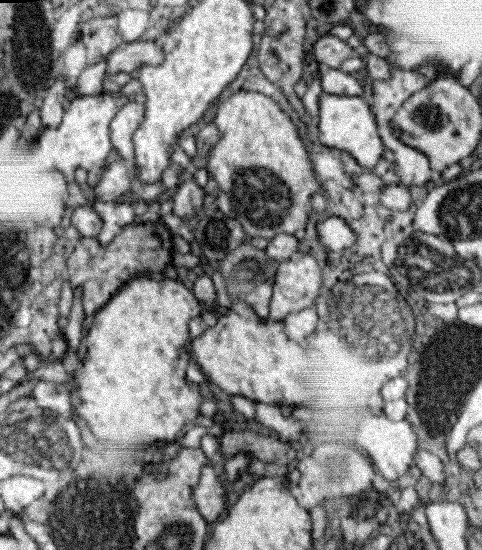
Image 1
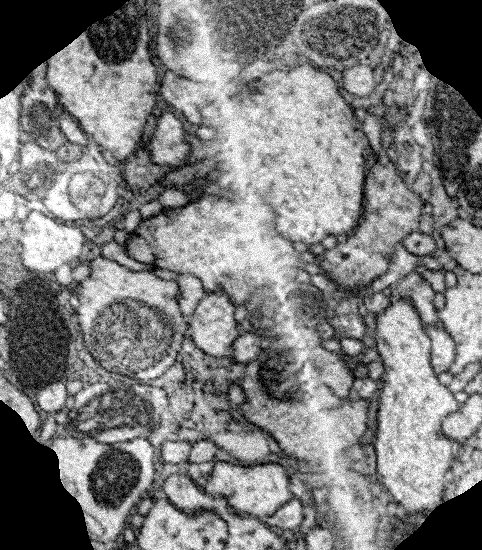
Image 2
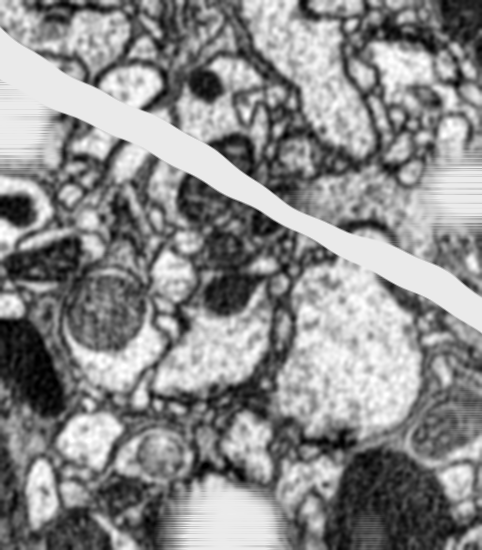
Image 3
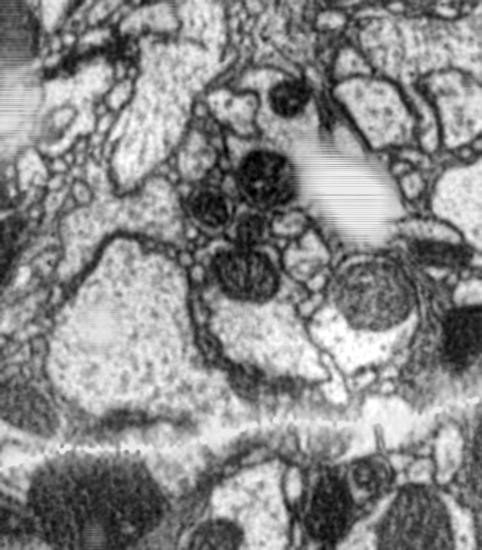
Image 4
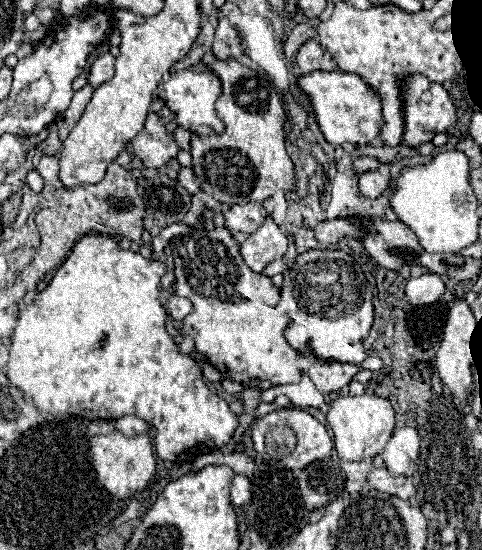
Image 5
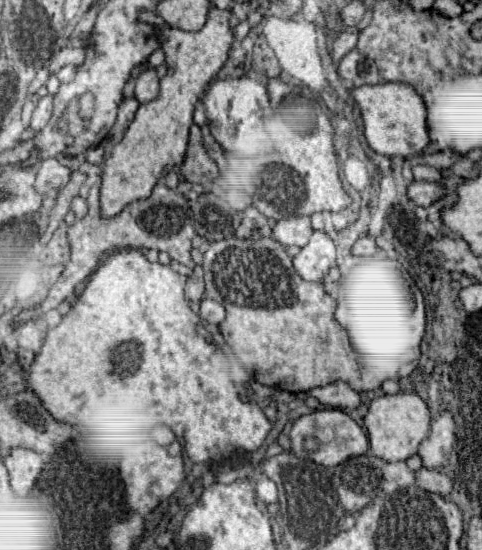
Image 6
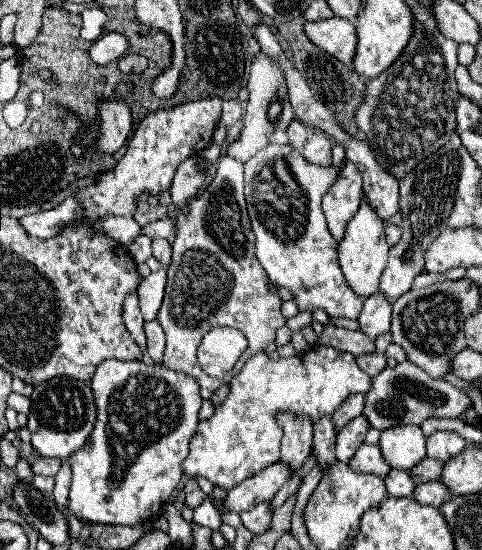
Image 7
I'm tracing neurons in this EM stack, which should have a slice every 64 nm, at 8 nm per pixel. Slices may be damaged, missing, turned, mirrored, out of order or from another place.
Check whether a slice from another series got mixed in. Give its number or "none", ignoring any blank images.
7

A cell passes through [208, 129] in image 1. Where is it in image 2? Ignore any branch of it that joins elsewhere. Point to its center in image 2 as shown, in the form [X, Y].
[364, 387]

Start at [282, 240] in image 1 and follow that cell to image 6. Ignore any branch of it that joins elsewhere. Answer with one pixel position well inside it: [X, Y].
[296, 231]

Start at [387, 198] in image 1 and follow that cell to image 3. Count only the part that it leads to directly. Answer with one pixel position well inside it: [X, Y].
[69, 194]

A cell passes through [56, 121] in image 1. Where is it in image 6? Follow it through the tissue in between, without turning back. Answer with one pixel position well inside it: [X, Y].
[42, 115]

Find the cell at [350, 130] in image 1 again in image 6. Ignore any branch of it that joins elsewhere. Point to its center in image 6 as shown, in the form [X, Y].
[394, 117]

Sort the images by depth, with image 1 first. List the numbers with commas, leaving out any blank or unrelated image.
1, 2, 3, 4, 5, 6

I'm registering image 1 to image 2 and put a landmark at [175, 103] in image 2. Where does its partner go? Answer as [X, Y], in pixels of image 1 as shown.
[212, 493]

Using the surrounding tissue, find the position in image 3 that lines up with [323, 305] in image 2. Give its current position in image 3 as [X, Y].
[292, 187]

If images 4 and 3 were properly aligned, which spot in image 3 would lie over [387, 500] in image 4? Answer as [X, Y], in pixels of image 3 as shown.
[101, 520]

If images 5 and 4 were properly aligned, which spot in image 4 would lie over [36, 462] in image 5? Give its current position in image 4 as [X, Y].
[85, 463]

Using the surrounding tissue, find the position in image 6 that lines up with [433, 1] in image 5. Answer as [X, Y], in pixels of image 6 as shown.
[471, 7]

